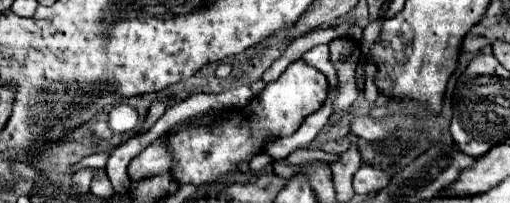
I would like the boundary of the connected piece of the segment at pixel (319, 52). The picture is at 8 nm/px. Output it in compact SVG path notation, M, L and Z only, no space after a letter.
M316 45L316 47L312 47L310 51L306 51L306 53L300 57L300 61L304 61L304 63L316 67L318 71L322 71L322 73L328 77L330 87L336 85L336 73L334 73L332 63L330 63L330 59L328 59L328 45Z

